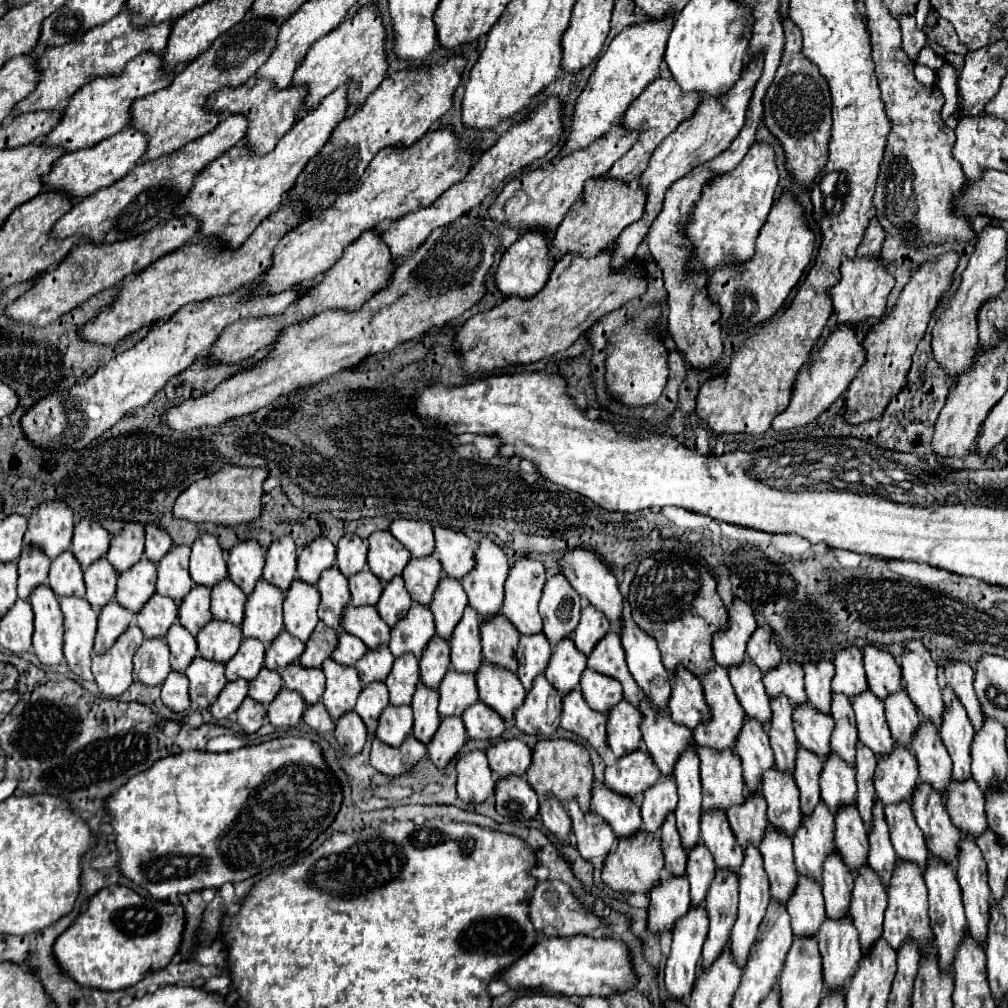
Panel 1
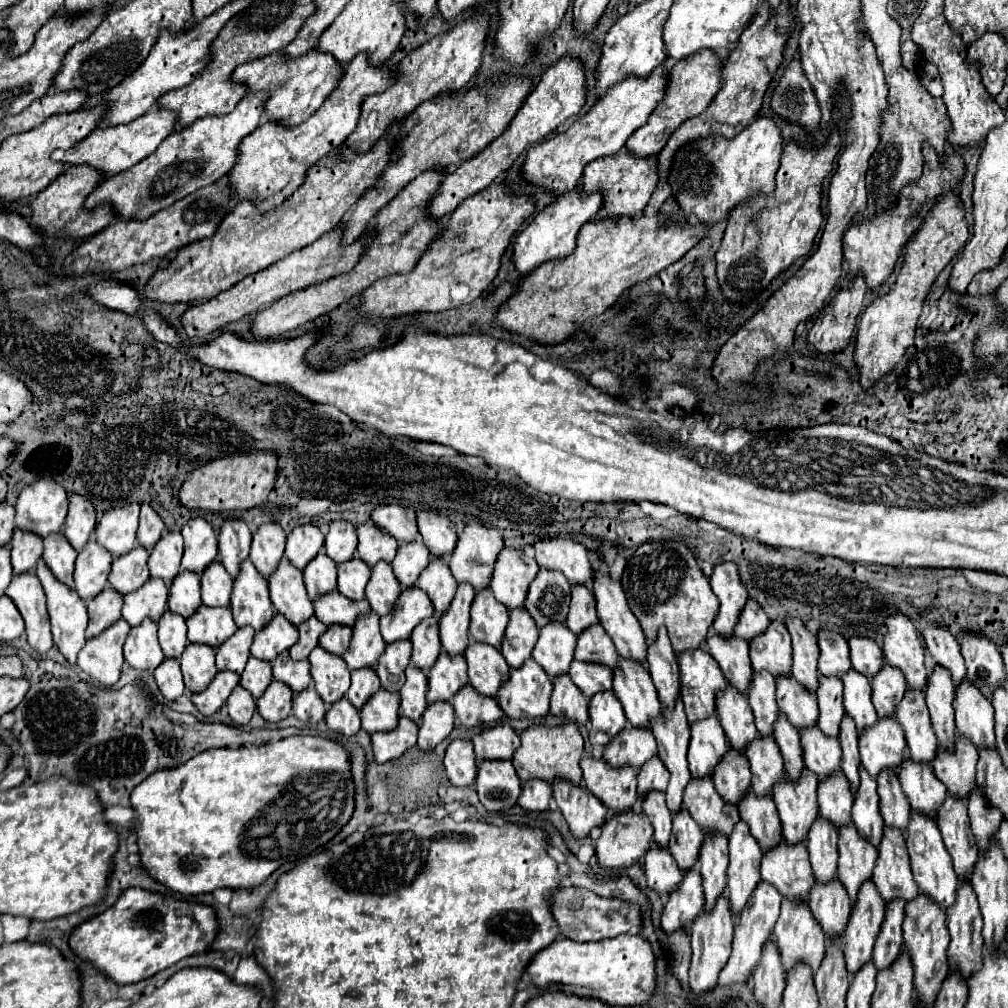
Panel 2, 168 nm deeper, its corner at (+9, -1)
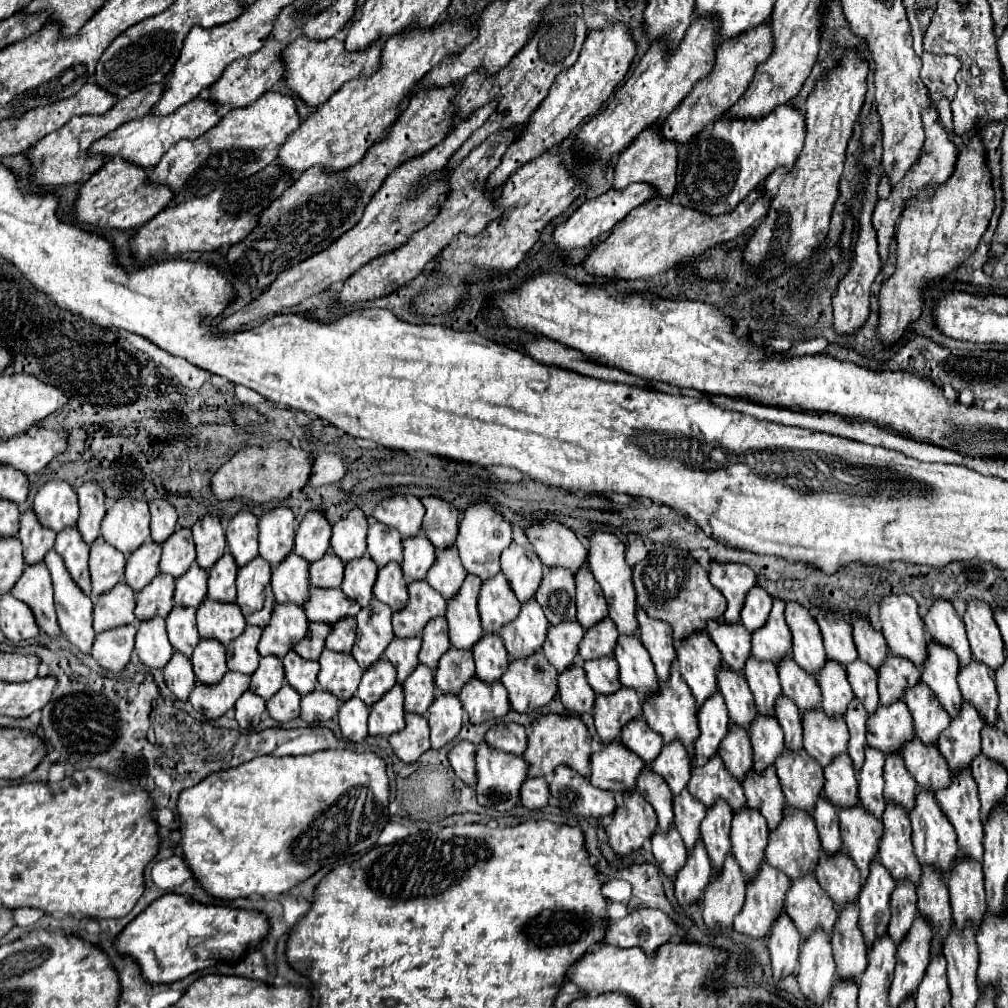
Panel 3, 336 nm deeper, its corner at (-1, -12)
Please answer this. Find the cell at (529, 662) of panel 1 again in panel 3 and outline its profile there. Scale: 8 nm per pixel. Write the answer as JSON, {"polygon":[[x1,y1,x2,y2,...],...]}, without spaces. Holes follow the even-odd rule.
{"polygon":[[528,599,522,605,520,615,500,629,500,637,504,639,510,659,522,659,538,651,546,639,548,625,550,623,538,601]]}

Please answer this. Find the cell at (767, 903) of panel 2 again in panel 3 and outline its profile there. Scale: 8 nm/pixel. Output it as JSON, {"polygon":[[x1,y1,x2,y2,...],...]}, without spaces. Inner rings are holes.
{"polygon":[[764,861,754,879,746,885,746,901,740,913,734,917,734,929,750,937,766,937,774,917,784,907,786,891,790,889,790,879]]}

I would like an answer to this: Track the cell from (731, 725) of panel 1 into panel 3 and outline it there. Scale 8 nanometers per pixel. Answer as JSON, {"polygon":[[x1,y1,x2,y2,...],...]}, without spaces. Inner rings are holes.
{"polygon":[[706,629,690,633,676,643,676,663,694,699,702,705,716,691,716,673,722,665,718,647,710,641]]}

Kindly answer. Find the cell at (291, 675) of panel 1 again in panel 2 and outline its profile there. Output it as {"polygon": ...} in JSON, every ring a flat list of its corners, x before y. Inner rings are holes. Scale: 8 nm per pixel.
{"polygon":[[288,652,280,654,280,658,276,658,272,662,272,672,274,672,274,680,290,686,294,694,298,694,300,690,306,690,308,686,312,686,310,662,308,660,294,662]]}

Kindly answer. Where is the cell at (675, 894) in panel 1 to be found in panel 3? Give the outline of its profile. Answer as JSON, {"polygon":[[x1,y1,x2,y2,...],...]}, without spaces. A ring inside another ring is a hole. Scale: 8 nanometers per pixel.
{"polygon":[[674,825,668,829,668,833,662,833,660,829,652,835,652,853,664,873,668,877,674,877,678,869,686,863,686,847,682,843,680,833,674,829]]}

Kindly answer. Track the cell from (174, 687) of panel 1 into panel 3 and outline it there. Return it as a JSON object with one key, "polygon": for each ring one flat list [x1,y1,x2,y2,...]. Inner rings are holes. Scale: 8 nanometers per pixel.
{"polygon":[[174,651,172,659,164,667,164,681,166,681,168,689,180,701,186,701,190,695,190,689,194,689,194,685,196,685,196,677,194,677,190,659,186,655]]}

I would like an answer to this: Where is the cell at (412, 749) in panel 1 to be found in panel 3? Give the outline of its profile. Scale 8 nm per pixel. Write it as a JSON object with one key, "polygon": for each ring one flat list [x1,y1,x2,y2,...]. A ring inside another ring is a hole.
{"polygon":[[406,713,404,721,406,727,398,733,392,733,388,741,394,753,404,763,414,763,422,753,430,749,430,729,428,729,428,721,418,713]]}

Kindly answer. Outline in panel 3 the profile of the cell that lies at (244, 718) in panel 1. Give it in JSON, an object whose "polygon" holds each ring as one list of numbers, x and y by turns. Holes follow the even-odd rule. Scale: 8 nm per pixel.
{"polygon":[[244,691,242,697,236,701,236,721,242,729,256,727,264,711,266,711,266,701,252,691]]}

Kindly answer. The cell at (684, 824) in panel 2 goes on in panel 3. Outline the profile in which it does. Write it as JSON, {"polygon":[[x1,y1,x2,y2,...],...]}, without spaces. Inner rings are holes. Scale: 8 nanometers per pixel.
{"polygon":[[682,789,682,793,674,795,672,809,674,809,674,825,680,831,686,849,690,851,700,837,700,823,706,815,706,807,696,797,692,797,688,789]]}

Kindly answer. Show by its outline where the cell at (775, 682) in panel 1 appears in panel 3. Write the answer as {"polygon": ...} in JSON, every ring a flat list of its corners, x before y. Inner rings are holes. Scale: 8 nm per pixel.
{"polygon":[[774,599,768,621,752,633,752,655,760,661,780,661,790,653,790,629,784,621,784,601]]}

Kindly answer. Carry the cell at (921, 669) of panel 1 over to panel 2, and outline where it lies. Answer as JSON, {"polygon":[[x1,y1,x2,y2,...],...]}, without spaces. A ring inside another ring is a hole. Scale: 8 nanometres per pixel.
{"polygon":[[894,614,886,618,888,634,884,636,884,656,886,662,904,674,910,690,926,690,928,672,924,666,922,640,904,614]]}

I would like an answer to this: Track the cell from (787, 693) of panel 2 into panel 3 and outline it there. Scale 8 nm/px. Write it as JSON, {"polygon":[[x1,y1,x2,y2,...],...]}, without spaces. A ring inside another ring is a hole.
{"polygon":[[790,655,778,663,782,693,796,701,800,711,810,711,822,707,822,693,816,679,806,673]]}

